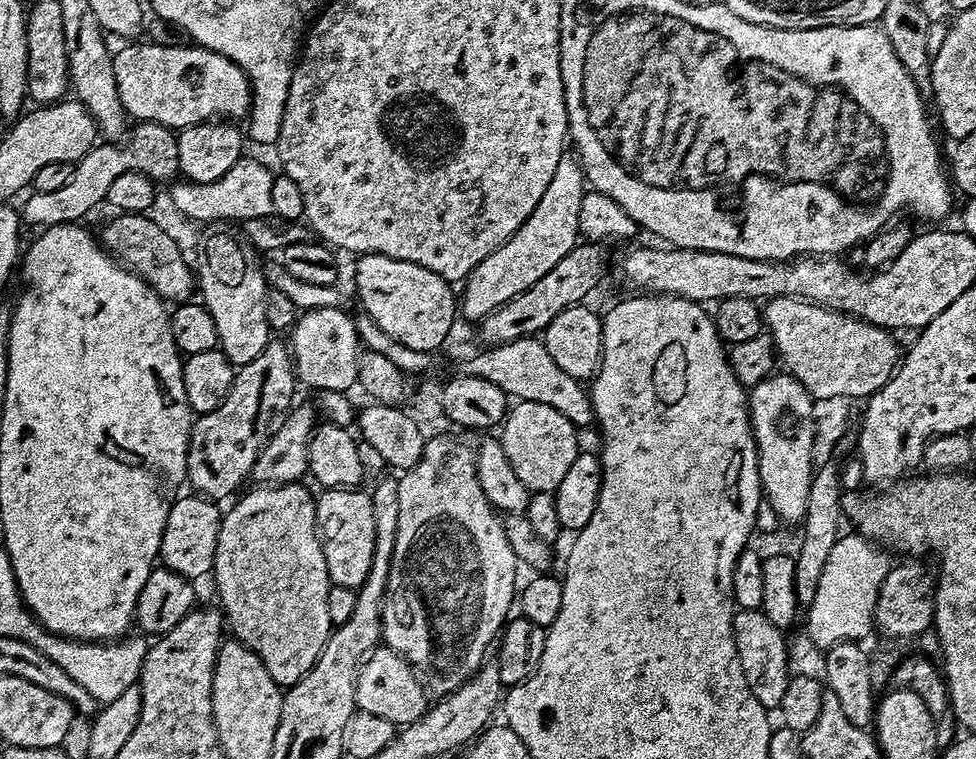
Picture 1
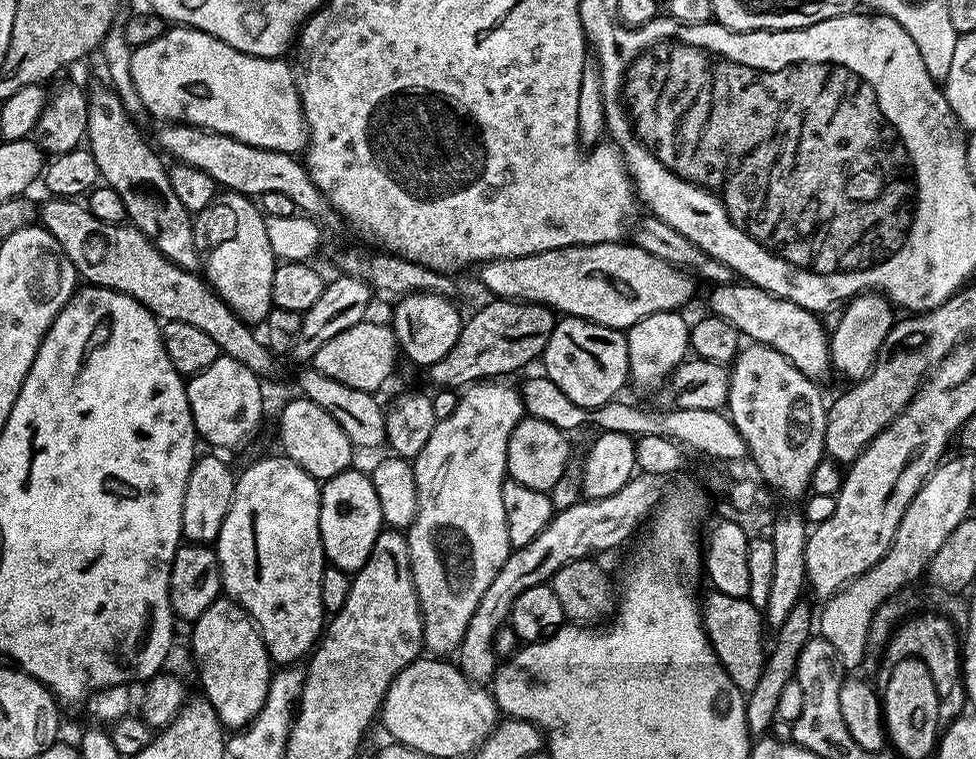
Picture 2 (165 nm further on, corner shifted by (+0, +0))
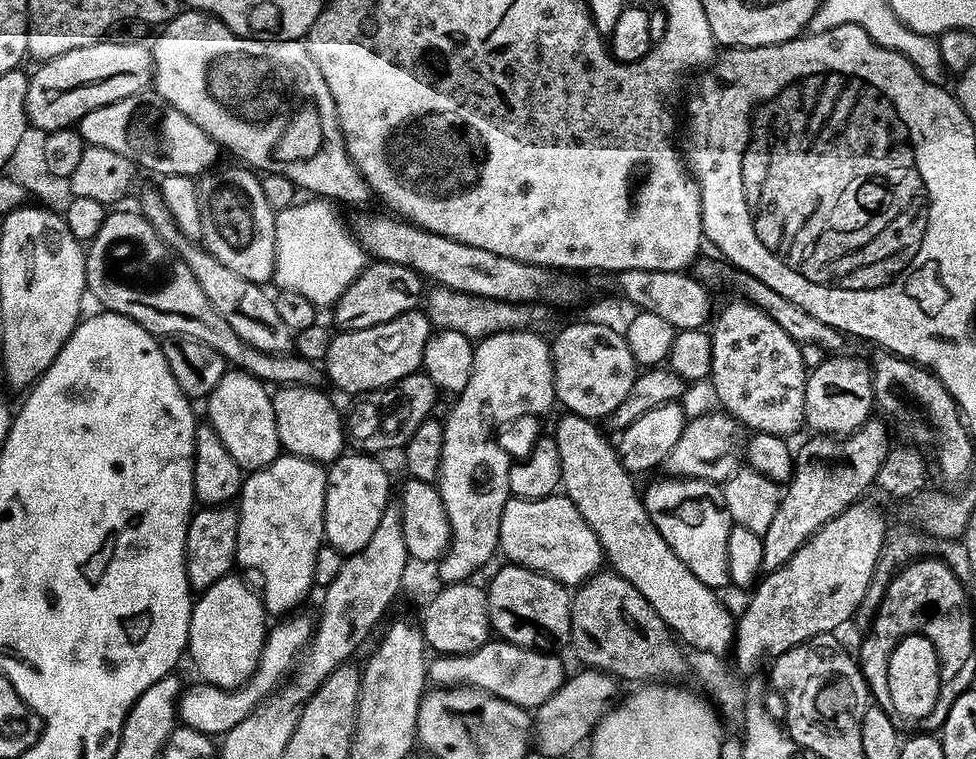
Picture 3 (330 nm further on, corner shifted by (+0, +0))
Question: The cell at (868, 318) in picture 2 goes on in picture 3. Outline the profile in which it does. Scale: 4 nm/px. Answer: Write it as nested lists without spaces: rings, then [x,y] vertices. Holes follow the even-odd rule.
[[[824,358],[816,369],[808,372],[806,394],[804,395],[804,424],[812,427],[816,434],[828,438],[843,438],[858,431],[874,412],[872,398],[872,370],[867,363],[860,360],[840,360],[844,358]]]

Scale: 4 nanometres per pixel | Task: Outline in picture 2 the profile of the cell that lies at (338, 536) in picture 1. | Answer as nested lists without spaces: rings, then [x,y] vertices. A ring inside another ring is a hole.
[[[353,466],[334,474],[334,478],[323,481],[320,490],[320,533],[325,561],[349,574],[355,574],[359,568],[366,566],[370,550],[374,550],[374,542],[385,527],[372,477],[367,471],[359,472],[358,468]]]

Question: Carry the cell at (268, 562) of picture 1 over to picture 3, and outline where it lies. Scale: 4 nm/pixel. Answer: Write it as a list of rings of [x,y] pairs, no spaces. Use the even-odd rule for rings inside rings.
[[[281,454],[274,462],[270,462],[270,466],[245,475],[238,497],[236,564],[260,575],[259,587],[262,589],[265,613],[295,613],[299,609],[296,607],[307,598],[308,591],[313,591],[314,558],[317,550],[325,543],[324,503],[327,481],[325,465],[291,454]]]

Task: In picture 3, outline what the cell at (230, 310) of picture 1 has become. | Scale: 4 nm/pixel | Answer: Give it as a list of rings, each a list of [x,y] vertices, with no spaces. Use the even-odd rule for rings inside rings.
[[[220,166],[196,180],[202,206],[202,244],[234,274],[267,285],[276,271],[276,213],[262,195],[260,176],[247,166],[236,167],[240,168]]]

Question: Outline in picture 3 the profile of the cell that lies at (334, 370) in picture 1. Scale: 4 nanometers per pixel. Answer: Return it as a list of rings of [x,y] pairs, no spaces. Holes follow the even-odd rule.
[[[420,310],[390,318],[390,322],[382,322],[366,330],[337,331],[322,362],[323,371],[327,379],[329,376],[344,392],[371,394],[386,389],[402,378],[421,371],[426,342],[432,337],[433,331],[432,323]]]

